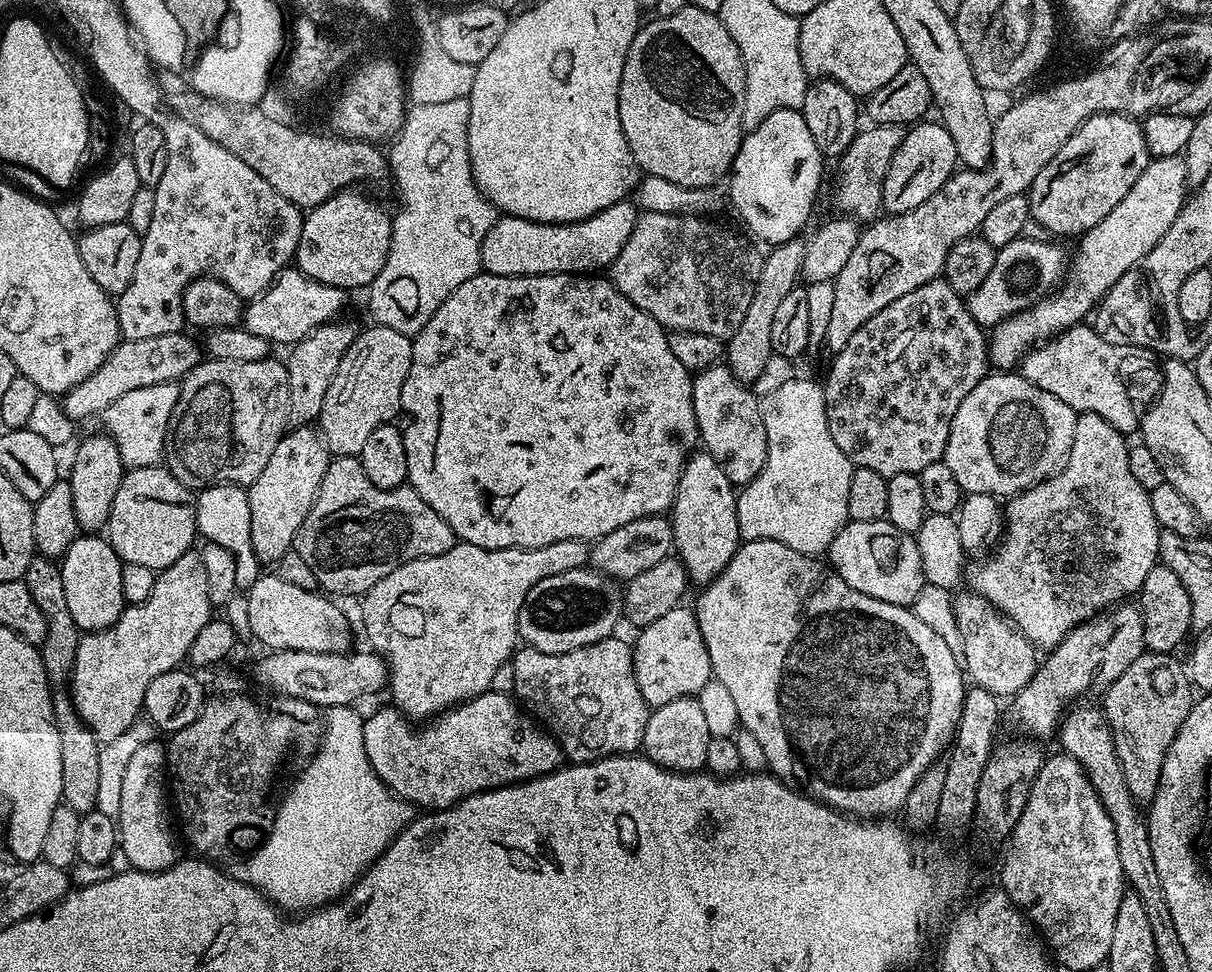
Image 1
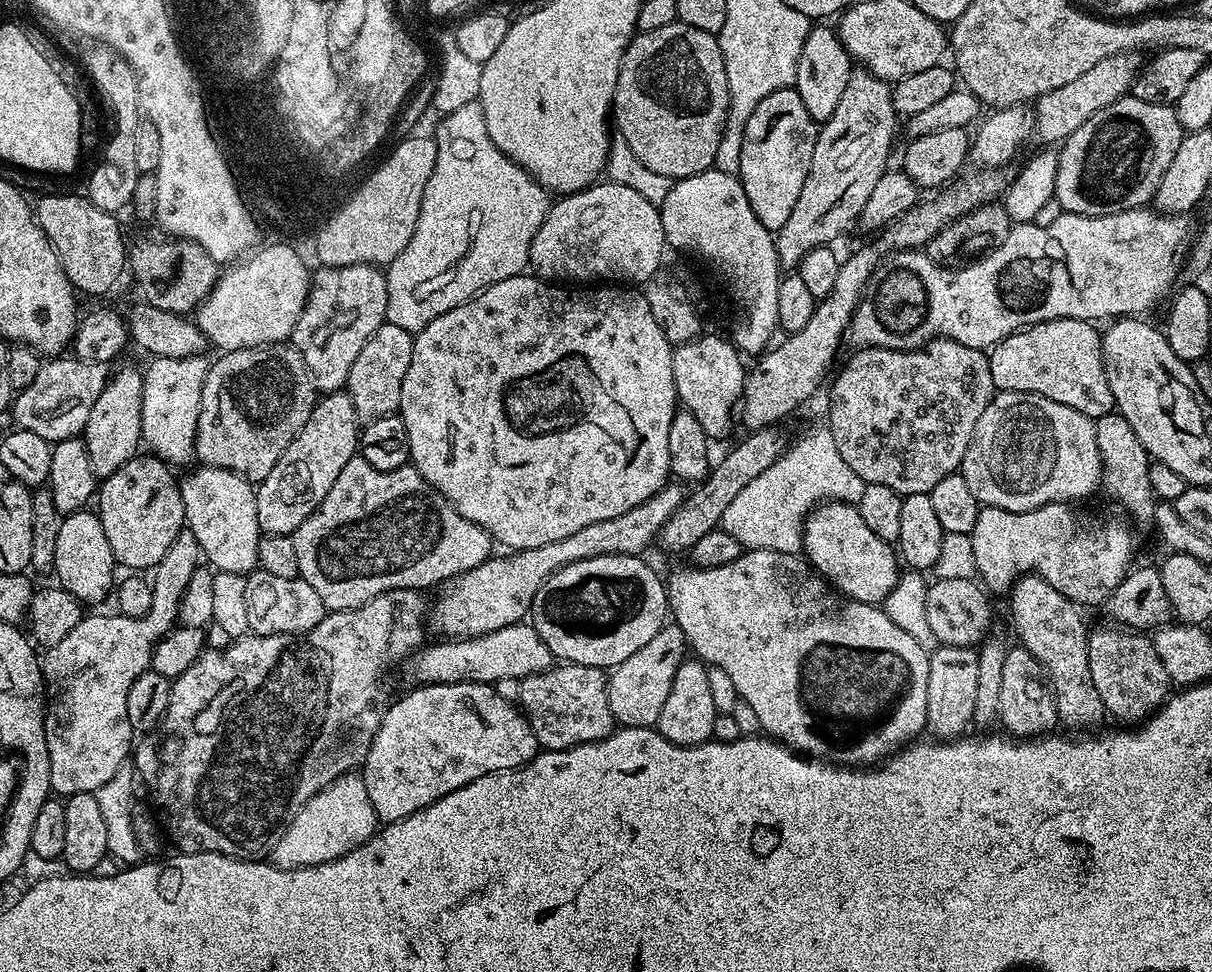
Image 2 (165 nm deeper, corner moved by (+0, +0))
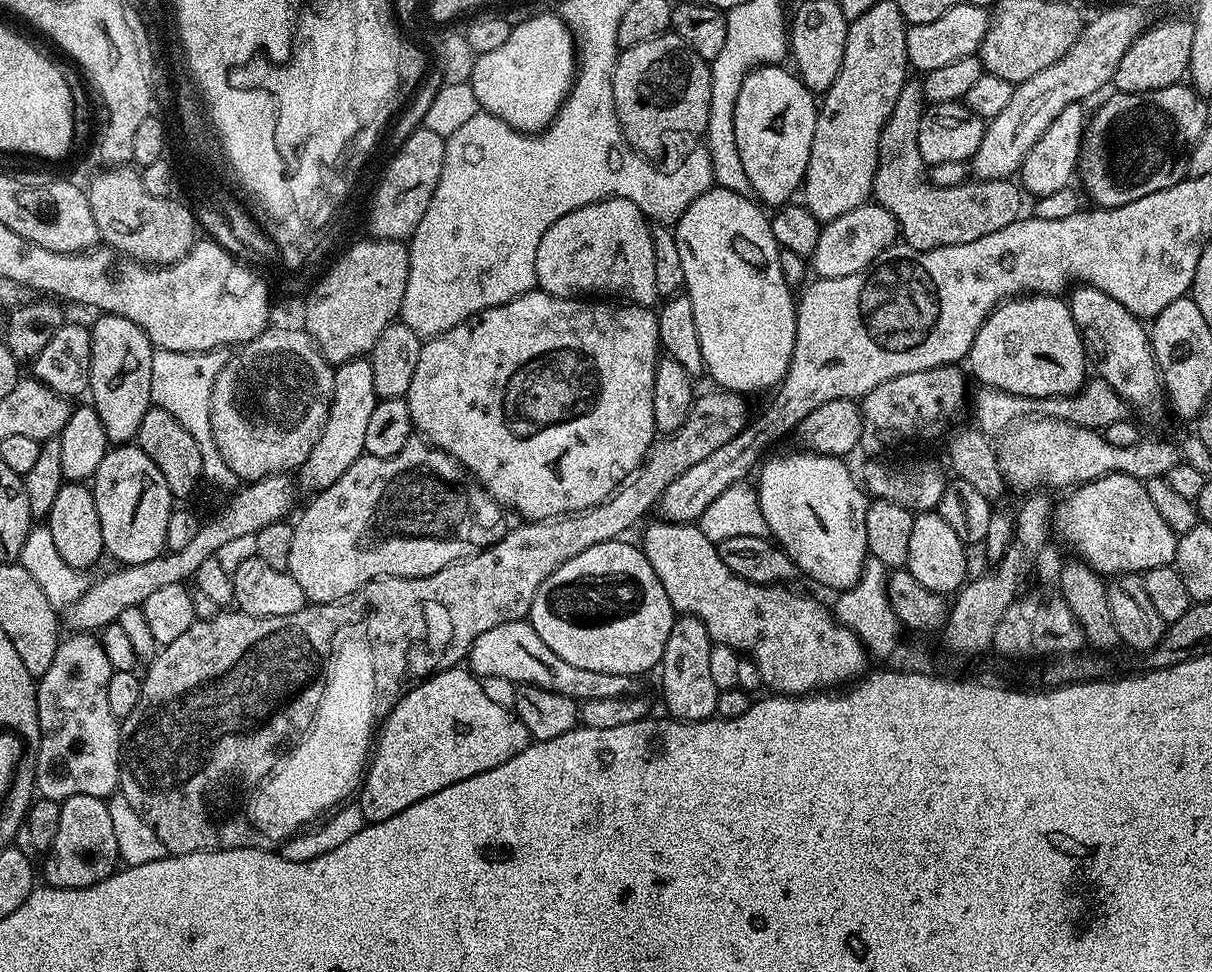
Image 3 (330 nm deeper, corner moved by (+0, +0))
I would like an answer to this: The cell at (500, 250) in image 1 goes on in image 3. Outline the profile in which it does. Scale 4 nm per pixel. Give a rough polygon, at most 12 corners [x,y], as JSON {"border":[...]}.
{"border":[[617,196],[538,242],[551,296],[655,305],[649,221]]}

